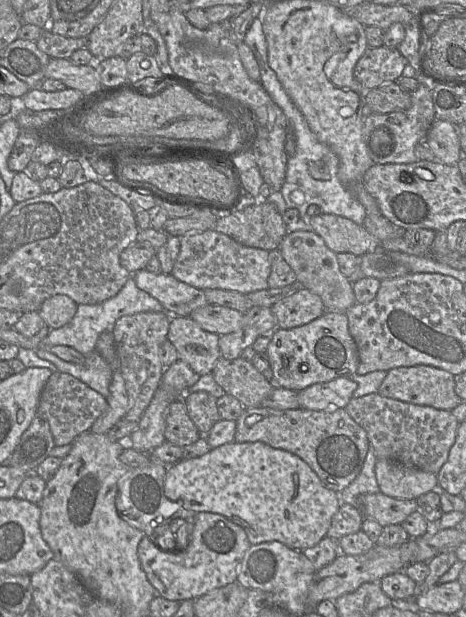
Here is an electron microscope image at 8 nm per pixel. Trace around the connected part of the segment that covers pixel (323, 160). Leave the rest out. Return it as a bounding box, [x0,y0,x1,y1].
[244,17,365,232]

